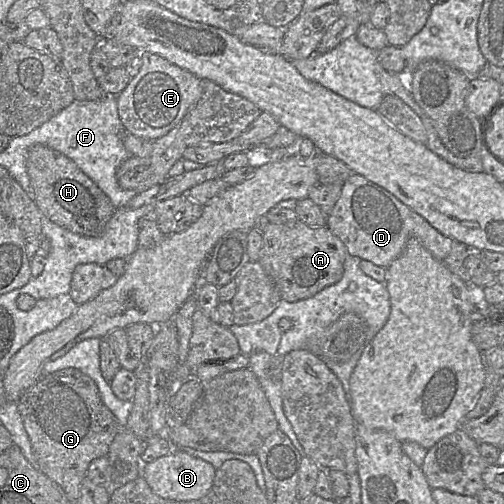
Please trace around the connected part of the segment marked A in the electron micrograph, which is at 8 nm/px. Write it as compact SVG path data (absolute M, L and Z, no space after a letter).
M296 219L284 224L268 223L262 233L263 241L258 262L274 282L280 297L296 302L314 296L323 288L337 283L344 273L344 261L348 256L344 243L327 226L310 227Z

